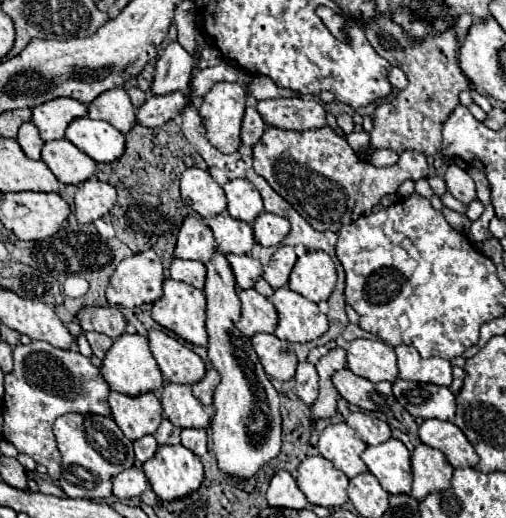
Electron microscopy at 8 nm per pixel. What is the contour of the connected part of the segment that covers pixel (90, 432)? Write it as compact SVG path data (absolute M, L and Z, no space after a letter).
M67 413L53 425L53 433L63 455L63 471L59 487L67 497L103 499L111 495L111 479L121 471L133 467L133 443L123 435L119 425L109 415L81 415Z

